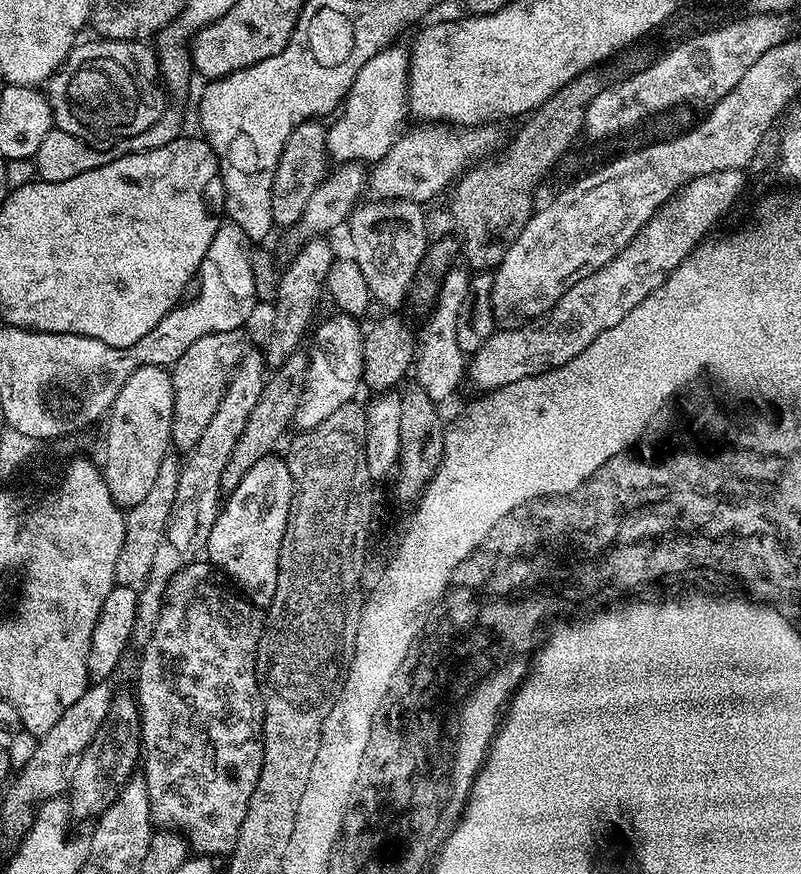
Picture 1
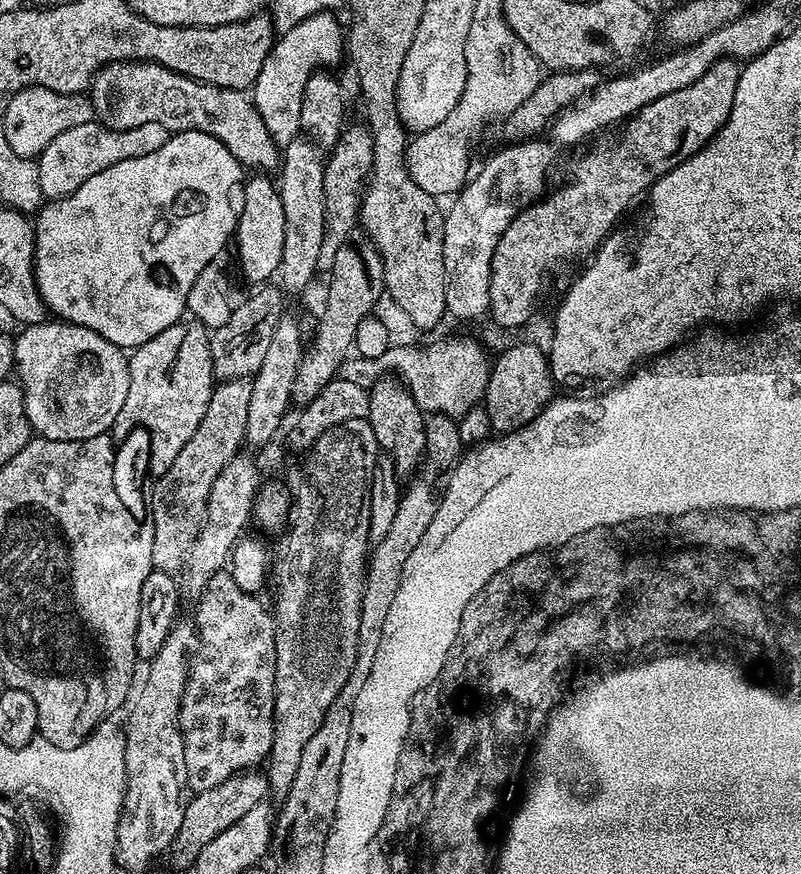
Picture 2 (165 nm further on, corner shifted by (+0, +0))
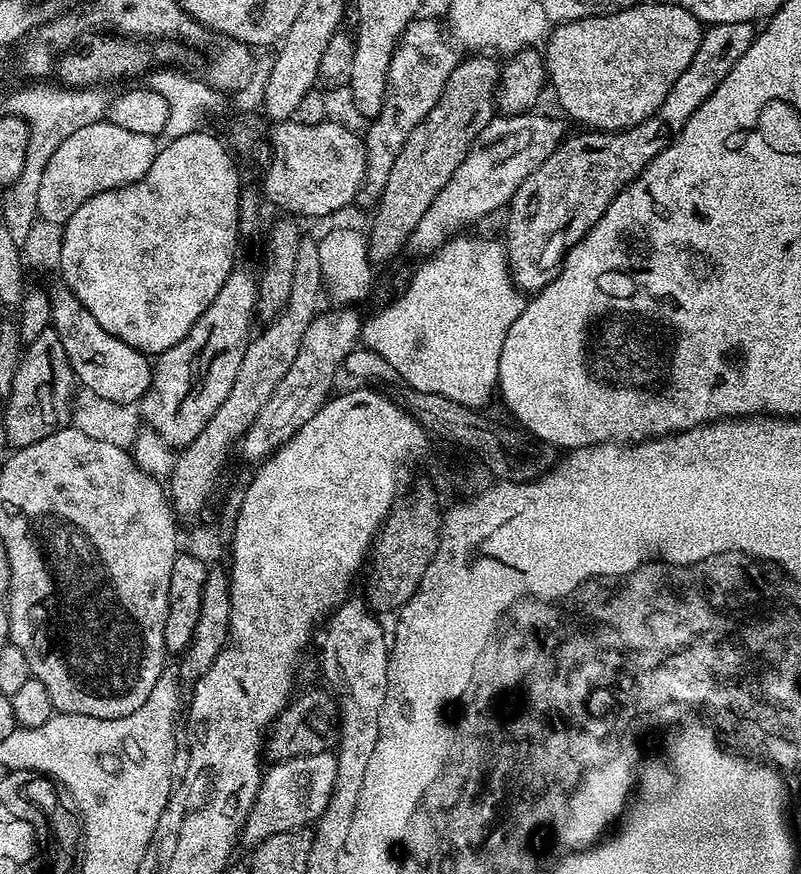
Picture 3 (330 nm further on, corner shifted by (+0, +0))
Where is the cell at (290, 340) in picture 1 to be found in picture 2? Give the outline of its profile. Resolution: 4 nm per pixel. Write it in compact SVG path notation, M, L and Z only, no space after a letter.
M363 123L345 127L340 141L330 149L330 155L324 161L324 237L322 238L320 264L331 265L334 254L342 242L357 227L360 219L360 204L372 170L374 146L372 135Z

